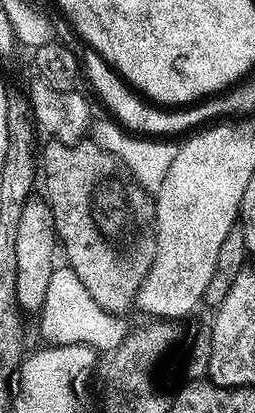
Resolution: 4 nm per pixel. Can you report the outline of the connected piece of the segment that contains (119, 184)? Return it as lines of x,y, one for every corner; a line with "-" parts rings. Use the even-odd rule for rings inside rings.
53,142
49,146
43,152
47,174
45,204
51,210
62,255
63,252
67,255
66,263
81,278
82,285
89,290
90,297
101,309
115,316
126,317
127,311
137,304
139,291
157,254
158,234
152,193
135,180
122,161
94,142
74,145

